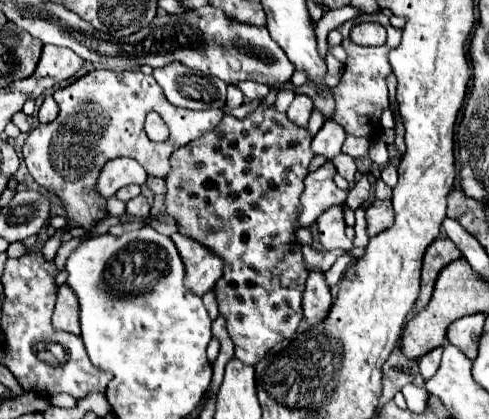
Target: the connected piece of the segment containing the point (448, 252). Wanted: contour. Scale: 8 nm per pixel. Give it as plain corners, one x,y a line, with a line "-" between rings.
443,238
443,240
435,240
425,256
423,256
423,272
421,272
421,292
419,292
419,298
415,302
415,312
423,310
429,300
431,300
431,294
433,294
433,286
435,286
435,280
439,276
439,272
451,264
453,260
461,258
461,252
457,250
457,246
449,240
449,238

